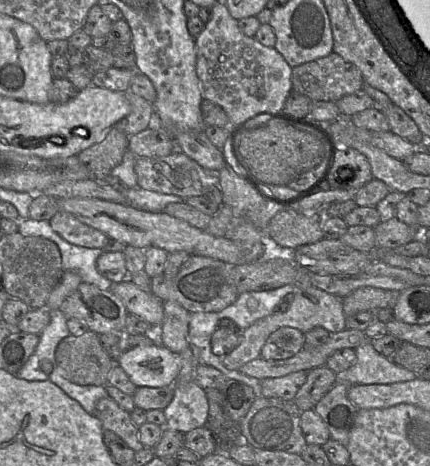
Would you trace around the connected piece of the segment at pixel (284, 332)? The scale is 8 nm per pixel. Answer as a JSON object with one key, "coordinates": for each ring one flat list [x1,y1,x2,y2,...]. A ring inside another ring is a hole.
{"coordinates":[[292,327,272,332,260,352,264,360,283,360,295,356,304,346,304,333]]}

